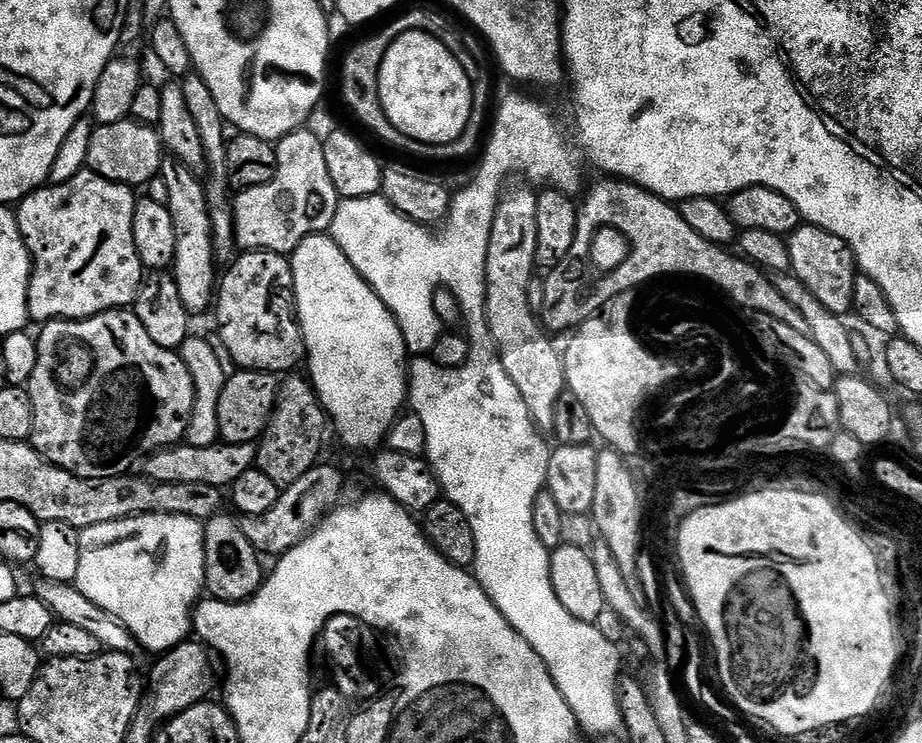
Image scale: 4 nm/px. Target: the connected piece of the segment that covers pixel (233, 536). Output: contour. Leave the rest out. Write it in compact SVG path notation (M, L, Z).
M217 514L204 524L204 583L206 592L213 600L224 600L228 604L239 604L255 596L262 583L262 572L260 576L260 563L262 557L259 552L250 546L246 534L242 534L242 526L235 515L224 516Z

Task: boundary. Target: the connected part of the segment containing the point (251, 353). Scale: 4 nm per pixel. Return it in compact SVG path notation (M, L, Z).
M241 251L227 265L228 273L218 280L218 291L214 297L214 313L216 324L220 327L219 343L224 343L223 351L228 351L227 359L236 363L235 367L249 372L270 372L288 374L293 371L296 363L305 359L304 336L300 332L300 321L294 311L292 287L292 261L288 256L279 256L276 252L245 252Z

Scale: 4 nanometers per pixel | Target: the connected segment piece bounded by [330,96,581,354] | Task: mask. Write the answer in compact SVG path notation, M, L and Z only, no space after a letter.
M508 96L496 112L496 121L493 124L491 121L490 132L491 128L492 137L489 140L487 137L483 149L484 161L476 177L460 193L457 191L453 195L448 219L439 229L440 237L432 233L435 231L431 227L415 224L394 210L380 194L341 199L334 214L330 229L332 241L396 316L409 353L431 353L432 344L442 335L442 325L432 305L432 295L438 288L449 288L458 298L465 325L487 329L488 319L484 316L486 250L490 246L494 214L505 187L504 179L511 172L521 172L528 180L548 180L544 182L555 186L559 192L576 194L581 191L576 156L546 105L528 96Z

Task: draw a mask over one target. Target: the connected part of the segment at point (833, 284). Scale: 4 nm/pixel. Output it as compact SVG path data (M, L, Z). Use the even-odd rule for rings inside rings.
M807 222L788 233L786 239L792 275L797 276L810 289L810 294L814 294L814 298L818 298L818 302L822 302L826 310L830 310L835 316L847 317L847 312L853 311L854 282L858 275L856 260L848 249L848 243Z

